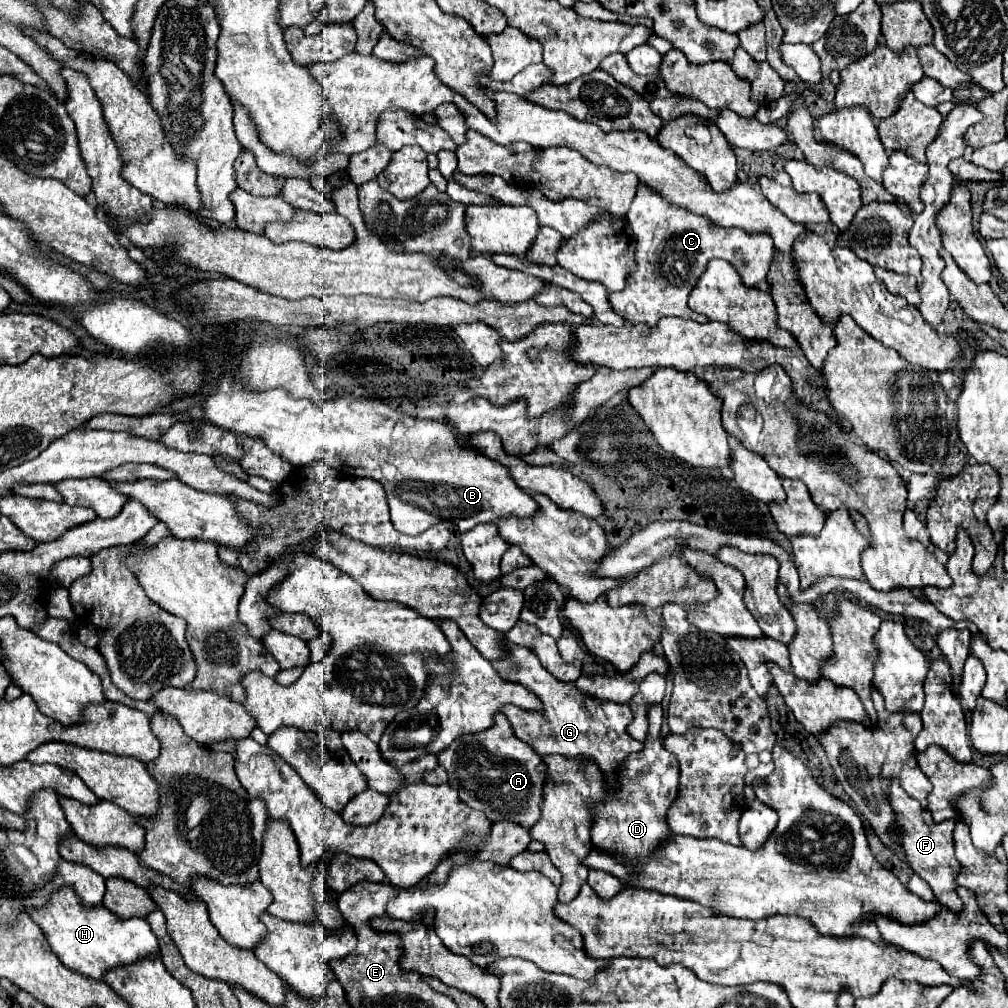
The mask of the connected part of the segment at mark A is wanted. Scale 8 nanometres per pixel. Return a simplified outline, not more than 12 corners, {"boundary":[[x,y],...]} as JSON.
{"boundary":[[504,714],[438,754],[460,800],[532,828],[546,766]]}

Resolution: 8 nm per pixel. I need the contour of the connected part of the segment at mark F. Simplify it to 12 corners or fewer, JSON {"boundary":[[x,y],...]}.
{"boundary":[[896,778],[888,832],[936,900],[960,912],[954,820],[934,822]]}

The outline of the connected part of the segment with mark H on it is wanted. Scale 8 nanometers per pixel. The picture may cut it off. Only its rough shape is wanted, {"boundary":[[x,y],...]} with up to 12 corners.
{"boundary":[[72,888],[26,912],[62,964],[94,980],[158,952],[144,918]]}

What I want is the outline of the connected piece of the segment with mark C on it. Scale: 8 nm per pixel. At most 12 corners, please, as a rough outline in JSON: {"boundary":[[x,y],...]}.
{"boundary":[[638,186],[626,216],[638,266],[610,304],[630,324],[700,324],[686,300],[710,258],[746,286],[768,234],[712,226]]}

